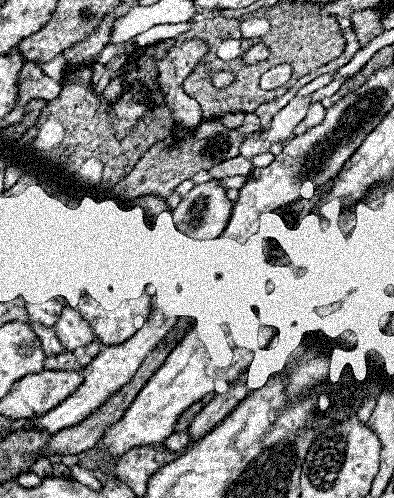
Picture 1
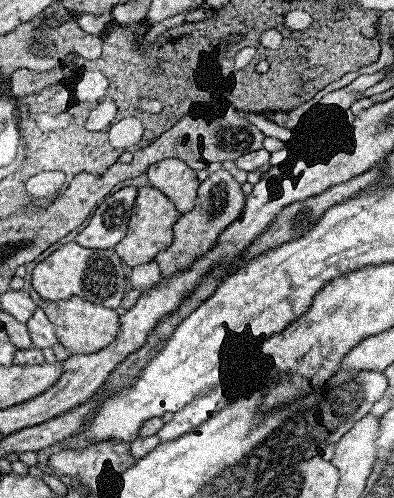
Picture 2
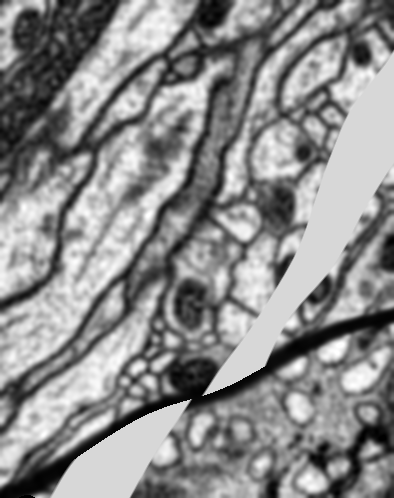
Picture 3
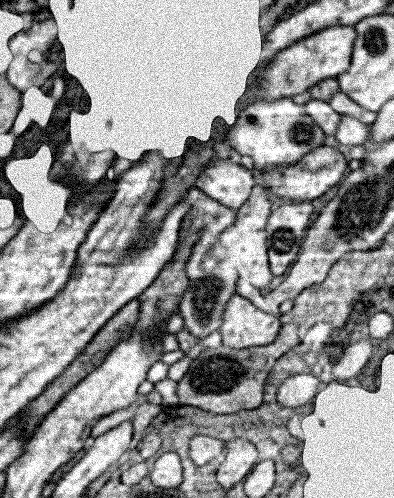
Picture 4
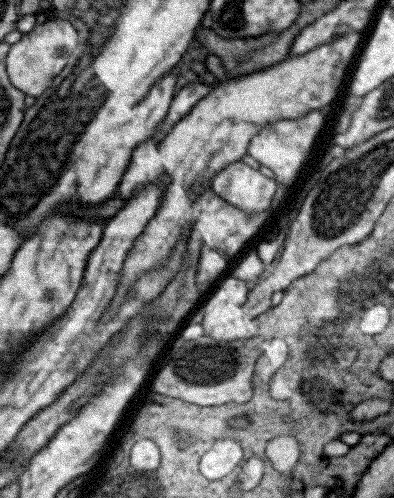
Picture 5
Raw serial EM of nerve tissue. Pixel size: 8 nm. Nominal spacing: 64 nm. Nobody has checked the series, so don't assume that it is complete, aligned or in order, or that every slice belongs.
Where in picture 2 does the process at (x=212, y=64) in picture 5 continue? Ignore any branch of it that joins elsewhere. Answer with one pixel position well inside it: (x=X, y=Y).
(x=150, y=426)

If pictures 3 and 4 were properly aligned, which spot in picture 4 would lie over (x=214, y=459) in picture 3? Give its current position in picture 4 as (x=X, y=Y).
(x=213, y=479)

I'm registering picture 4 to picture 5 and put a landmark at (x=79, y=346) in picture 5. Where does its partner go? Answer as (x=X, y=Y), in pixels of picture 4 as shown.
(x=66, y=337)

